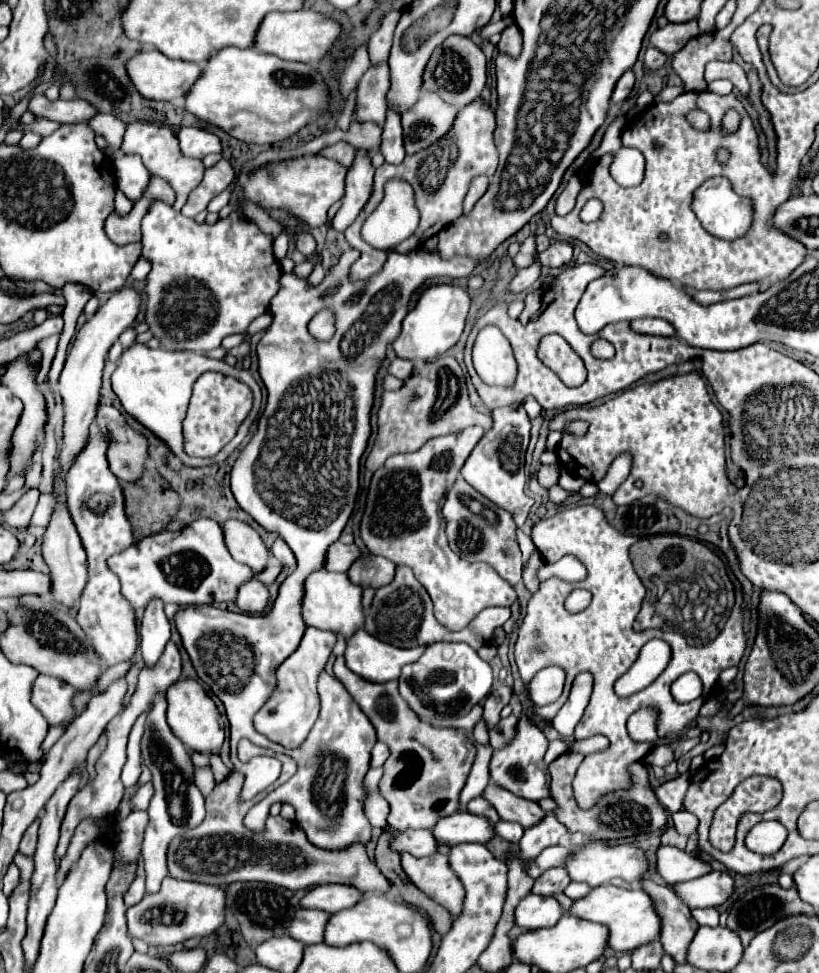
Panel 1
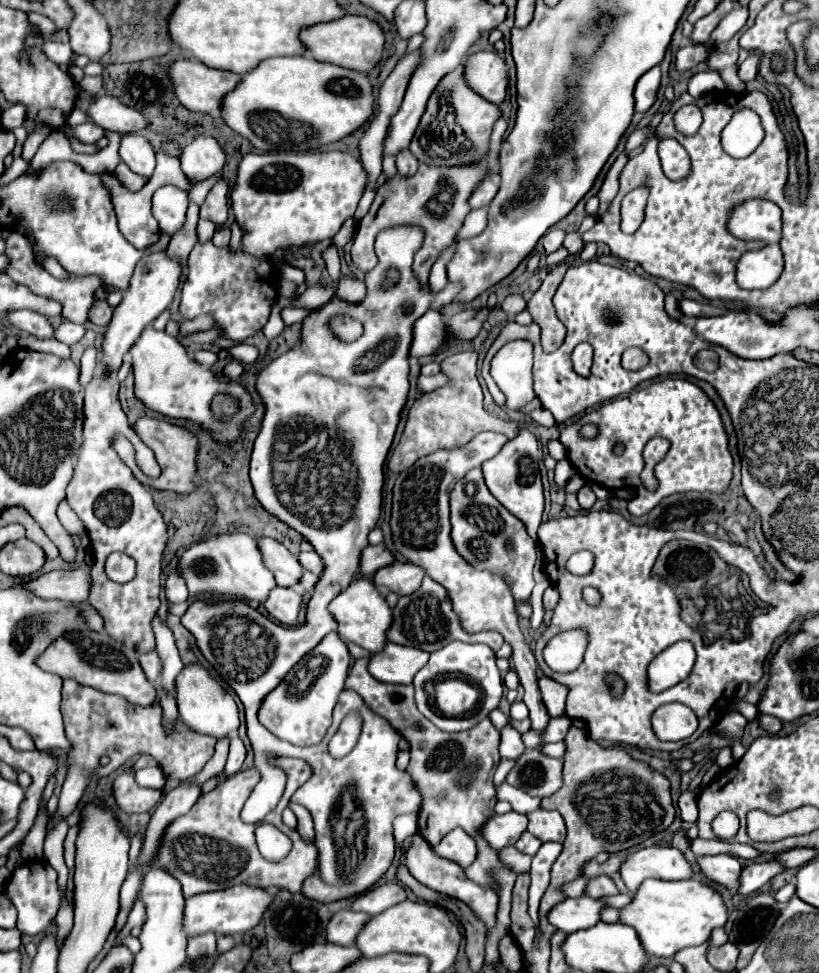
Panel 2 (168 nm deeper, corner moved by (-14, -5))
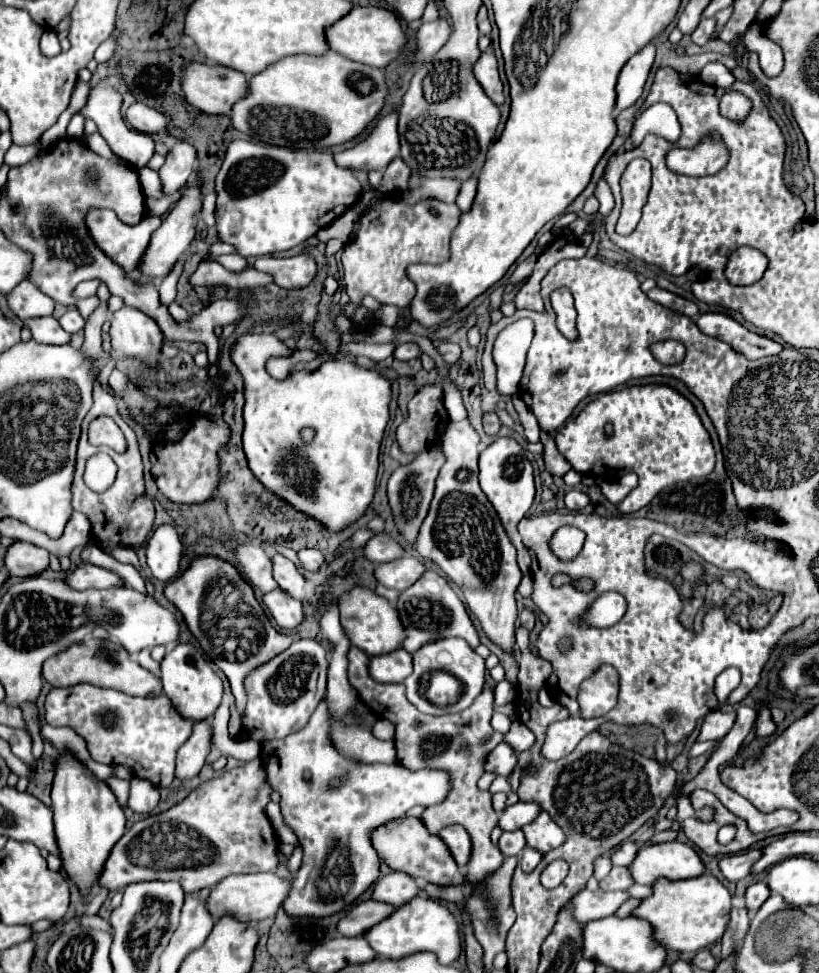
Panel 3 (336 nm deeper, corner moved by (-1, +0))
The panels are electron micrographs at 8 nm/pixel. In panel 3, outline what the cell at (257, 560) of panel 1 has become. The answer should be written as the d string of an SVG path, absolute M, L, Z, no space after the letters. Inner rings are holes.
M273 554L271 564L273 564L273 578L279 584L279 588L289 592L297 600L305 600L305 580L295 568L295 564L281 554Z

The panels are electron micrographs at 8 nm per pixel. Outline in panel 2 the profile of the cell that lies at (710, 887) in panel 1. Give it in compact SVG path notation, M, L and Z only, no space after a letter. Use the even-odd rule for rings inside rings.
M772 857L768 861L754 861L752 865L744 867L742 877L740 877L740 887L738 893L740 895L752 895L754 891L758 891L762 885L766 885L770 879L774 879L778 873L784 871L784 865Z

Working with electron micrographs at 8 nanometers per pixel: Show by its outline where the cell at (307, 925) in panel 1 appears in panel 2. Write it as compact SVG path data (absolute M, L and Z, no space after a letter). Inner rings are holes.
M340 911L336 913L328 927L326 927L326 939L336 945L354 945L358 933L366 925L370 915L358 913L358 911Z

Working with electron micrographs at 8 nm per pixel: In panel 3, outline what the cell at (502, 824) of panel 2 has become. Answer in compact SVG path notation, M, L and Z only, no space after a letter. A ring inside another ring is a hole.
M517 802L513 806L507 806L501 814L499 814L499 820L497 820L497 826L503 830L503 832L509 832L509 830L519 830L521 826L533 822L533 818L539 814L539 806L533 804L533 802Z

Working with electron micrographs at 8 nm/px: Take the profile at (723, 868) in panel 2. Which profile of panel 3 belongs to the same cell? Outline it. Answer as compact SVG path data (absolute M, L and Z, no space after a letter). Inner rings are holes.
M749 850L749 852L741 852L741 854L733 854L733 856L723 856L719 860L719 870L729 882L739 882L741 878L749 876L749 868L759 856L761 856L759 850Z

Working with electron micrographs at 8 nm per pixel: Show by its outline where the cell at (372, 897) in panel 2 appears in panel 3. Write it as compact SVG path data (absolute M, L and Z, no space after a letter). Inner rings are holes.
M391 872L375 882L371 900L385 902L385 904L391 904L397 908L397 906L409 902L413 896L417 896L419 890L421 890L419 880L411 878L405 872Z

